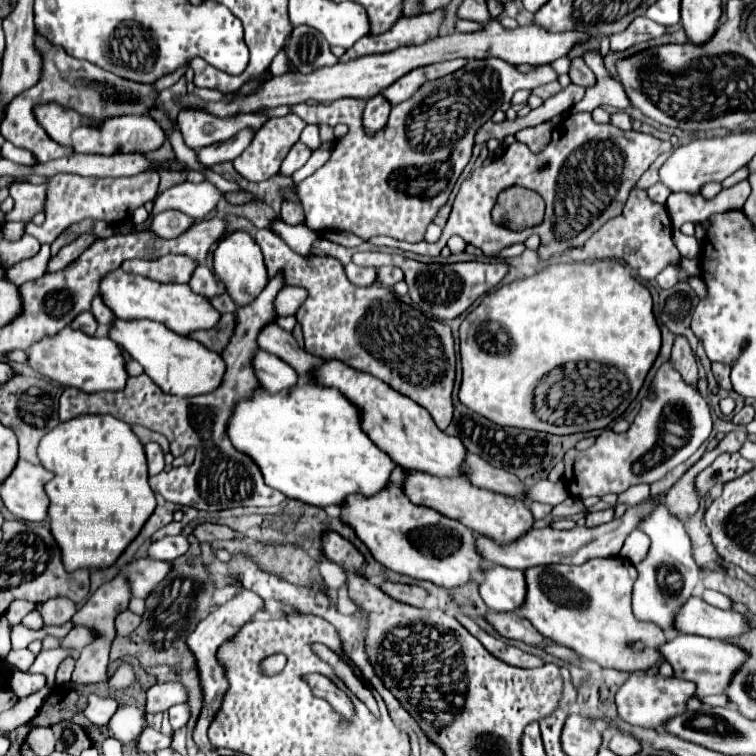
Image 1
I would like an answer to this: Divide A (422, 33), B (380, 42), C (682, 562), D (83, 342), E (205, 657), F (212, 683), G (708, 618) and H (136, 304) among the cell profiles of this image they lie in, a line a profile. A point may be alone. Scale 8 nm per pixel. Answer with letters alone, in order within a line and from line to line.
A B
C
D
E F
G
H

